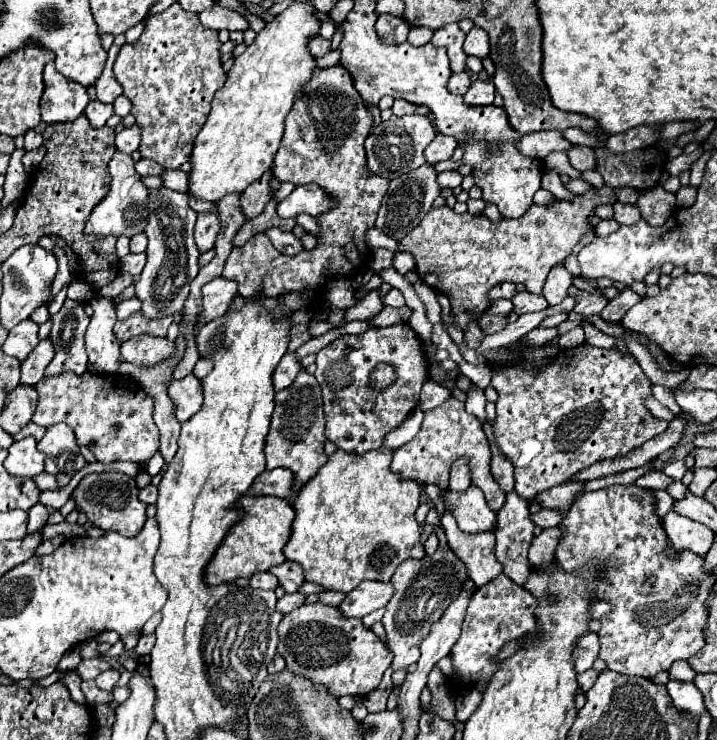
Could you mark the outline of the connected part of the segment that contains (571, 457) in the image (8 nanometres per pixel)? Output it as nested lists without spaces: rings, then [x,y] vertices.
[[[591,345],[565,349],[557,355],[555,363],[541,369],[541,373],[527,367],[499,367],[493,369],[493,387],[499,393],[497,419],[493,425],[495,441],[515,465],[515,491],[523,499],[533,499],[537,493],[565,483],[577,471],[597,461],[619,457],[641,447],[669,425],[645,409],[643,401],[651,397],[651,381],[639,363],[619,349],[597,349]]]

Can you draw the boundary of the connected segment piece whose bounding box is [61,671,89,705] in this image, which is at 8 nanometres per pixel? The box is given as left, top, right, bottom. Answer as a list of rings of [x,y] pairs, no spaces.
[[[67,671],[67,675],[61,679],[63,683],[65,683],[65,687],[69,689],[69,693],[71,693],[71,699],[75,701],[75,703],[83,703],[83,705],[89,705],[87,701],[85,701],[85,695],[81,693],[81,679],[77,677],[77,673],[75,671]]]

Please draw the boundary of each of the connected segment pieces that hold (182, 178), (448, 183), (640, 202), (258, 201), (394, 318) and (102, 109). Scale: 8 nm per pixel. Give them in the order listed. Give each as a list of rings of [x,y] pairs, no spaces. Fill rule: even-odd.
[[[167,169],[167,171],[163,171],[161,179],[163,179],[163,185],[165,185],[165,187],[169,187],[169,189],[173,189],[173,191],[183,191],[183,193],[187,193],[187,175],[185,175],[185,173]]]
[[[443,171],[443,173],[437,175],[437,181],[439,181],[441,187],[451,187],[451,189],[455,189],[457,185],[461,185],[463,175],[461,175],[459,171]]]
[[[655,187],[649,191],[641,191],[639,199],[637,199],[637,207],[641,211],[641,217],[653,225],[659,227],[663,225],[677,209],[675,205],[675,195],[667,193],[663,187]]]
[[[267,171],[259,181],[255,181],[255,185],[249,185],[245,189],[245,193],[241,195],[241,213],[247,217],[247,219],[253,219],[257,217],[259,213],[263,213],[267,201],[271,199],[271,191],[269,191],[269,181],[271,181],[271,171]]]
[[[383,307],[373,319],[369,319],[369,325],[373,325],[373,327],[387,327],[387,325],[393,325],[393,323],[399,323],[399,321],[409,321],[407,307],[401,307],[401,309]]]
[[[91,101],[85,109],[85,115],[89,117],[93,127],[103,127],[107,119],[113,115],[113,105],[105,105],[101,101]]]

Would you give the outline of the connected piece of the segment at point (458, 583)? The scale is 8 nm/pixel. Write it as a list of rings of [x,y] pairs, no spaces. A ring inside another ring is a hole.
[[[439,529],[437,533],[441,533],[441,545],[437,553],[431,557],[427,555],[425,559],[403,561],[391,579],[395,595],[387,605],[383,621],[389,623],[389,651],[393,653],[393,673],[399,669],[407,669],[411,663],[417,663],[423,637],[427,637],[431,625],[443,615],[443,609],[447,609],[447,605],[459,595],[465,579],[469,577],[465,565],[449,549],[443,529]]]

